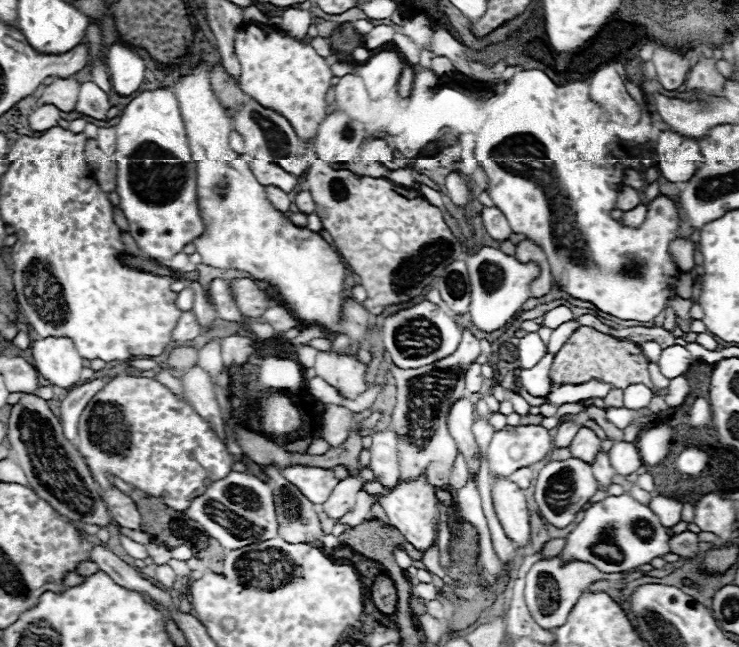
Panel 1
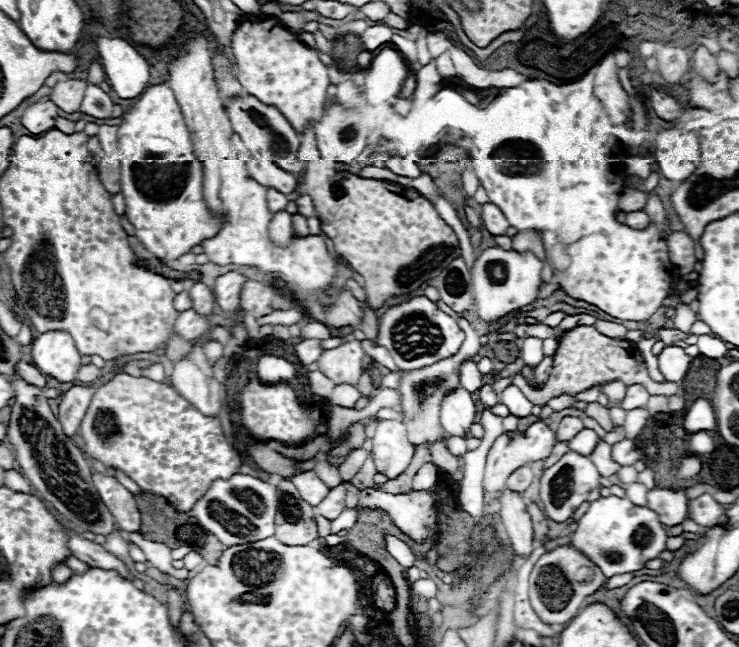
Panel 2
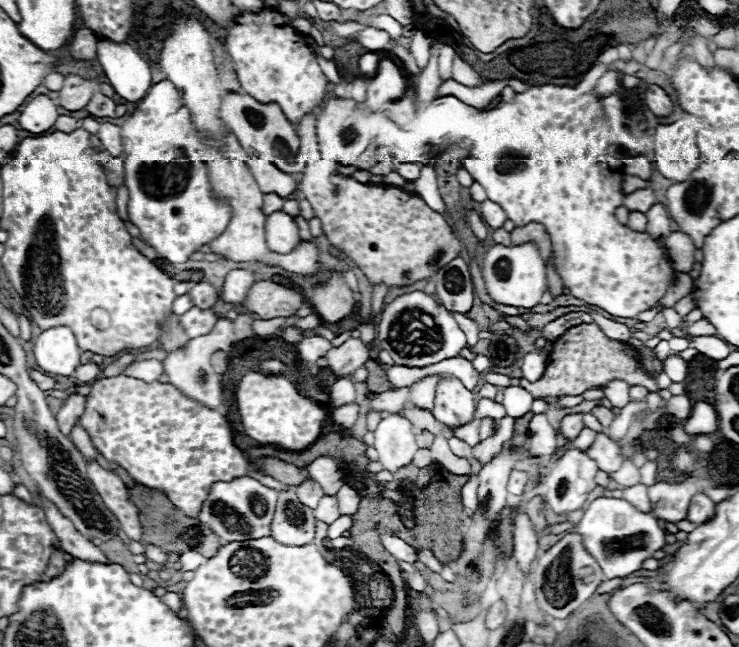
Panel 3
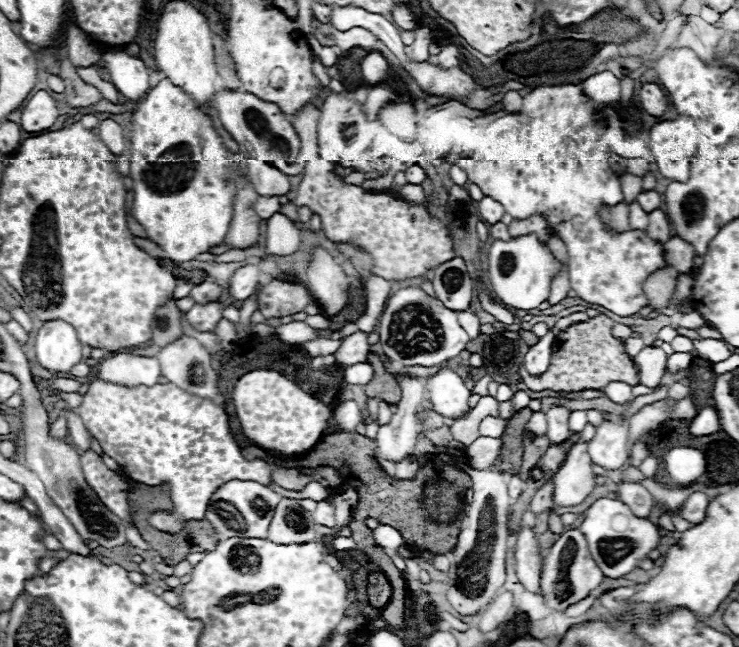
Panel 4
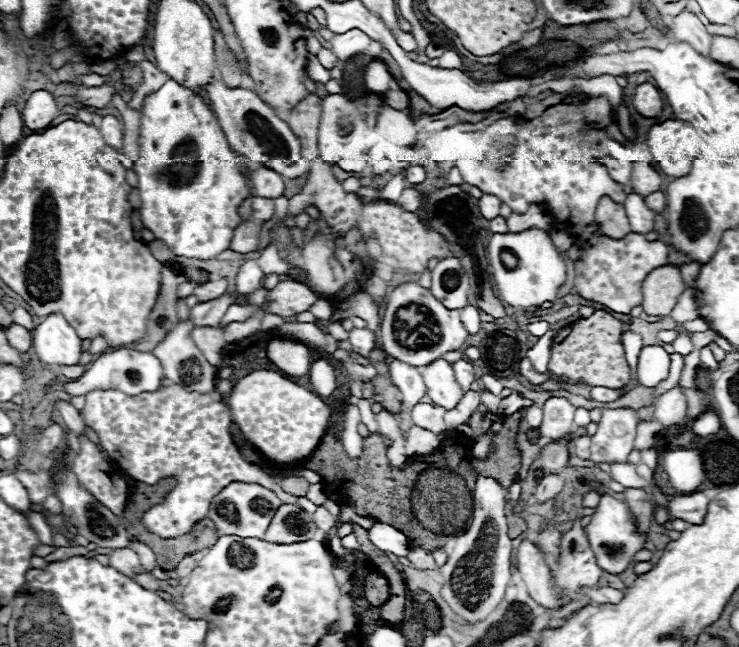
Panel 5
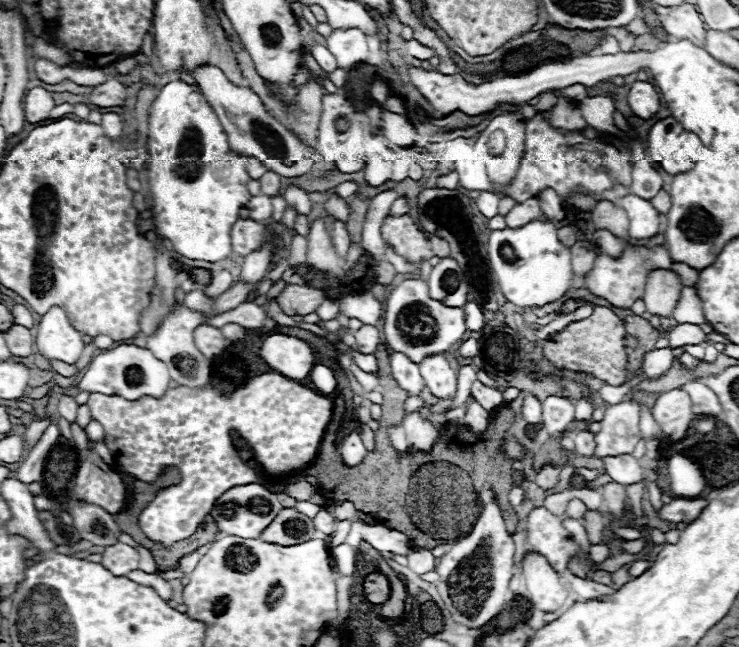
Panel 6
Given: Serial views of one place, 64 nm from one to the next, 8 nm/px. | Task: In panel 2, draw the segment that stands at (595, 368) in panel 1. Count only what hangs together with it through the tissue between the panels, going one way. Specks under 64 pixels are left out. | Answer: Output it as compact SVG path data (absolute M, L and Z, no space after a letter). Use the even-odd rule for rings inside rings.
M576 326L560 338L554 360L552 360L552 372L550 372L550 376L548 376L548 380L542 388L532 388L524 382L522 376L514 376L514 384L526 394L526 398L532 404L544 404L550 398L556 398L560 394L578 394L586 388L606 384L606 382L612 382L612 380L620 380L626 386L642 384L642 386L648 388L648 392L652 396L654 394L672 396L672 394L680 392L678 384L660 384L660 382L654 382L648 376L642 354L638 352L638 348L632 342L608 338L608 336L600 334L594 326Z

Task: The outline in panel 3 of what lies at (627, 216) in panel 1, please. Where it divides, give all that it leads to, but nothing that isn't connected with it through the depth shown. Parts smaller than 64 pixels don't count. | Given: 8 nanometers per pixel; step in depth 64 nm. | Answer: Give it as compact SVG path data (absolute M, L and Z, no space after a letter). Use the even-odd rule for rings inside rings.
M634 210L634 212L630 212L628 228L630 228L630 230L638 230L638 232L642 232L642 230L646 230L646 222L648 222L648 220L646 220L646 214Z

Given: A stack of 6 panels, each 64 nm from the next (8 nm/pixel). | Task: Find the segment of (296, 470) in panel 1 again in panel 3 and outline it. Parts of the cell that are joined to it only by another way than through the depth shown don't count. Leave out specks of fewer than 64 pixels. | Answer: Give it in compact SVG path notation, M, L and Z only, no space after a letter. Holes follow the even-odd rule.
M304 482L302 486L296 488L296 492L298 492L300 502L302 502L302 504L308 504L308 508L312 508L312 510L316 508L318 500L324 496L322 488L320 488L316 482Z

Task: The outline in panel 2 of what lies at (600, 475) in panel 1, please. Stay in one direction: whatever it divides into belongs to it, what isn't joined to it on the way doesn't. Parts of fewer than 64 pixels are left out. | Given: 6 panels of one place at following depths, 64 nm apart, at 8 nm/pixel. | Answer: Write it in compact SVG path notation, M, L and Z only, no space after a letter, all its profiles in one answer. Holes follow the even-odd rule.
M602 438L598 440L594 452L590 454L590 460L596 464L596 468L598 468L598 472L600 472L602 476L612 476L612 474L616 474L618 468L620 468L620 464L614 462L614 458L612 458L612 444L604 442Z

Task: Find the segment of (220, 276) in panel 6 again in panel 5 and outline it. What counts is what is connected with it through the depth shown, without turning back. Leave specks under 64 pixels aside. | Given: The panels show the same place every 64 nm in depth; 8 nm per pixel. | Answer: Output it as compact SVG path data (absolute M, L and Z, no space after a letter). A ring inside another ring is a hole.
M218 278L218 280L210 280L206 284L200 284L194 294L200 298L200 302L206 302L206 300L214 300L218 296L222 296L228 288L228 280L226 278Z

